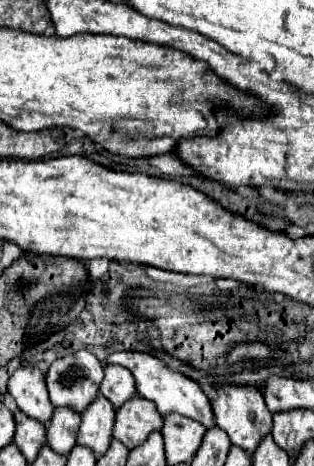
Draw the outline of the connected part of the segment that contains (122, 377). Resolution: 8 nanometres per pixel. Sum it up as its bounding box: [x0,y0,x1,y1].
[99,365,135,407]

